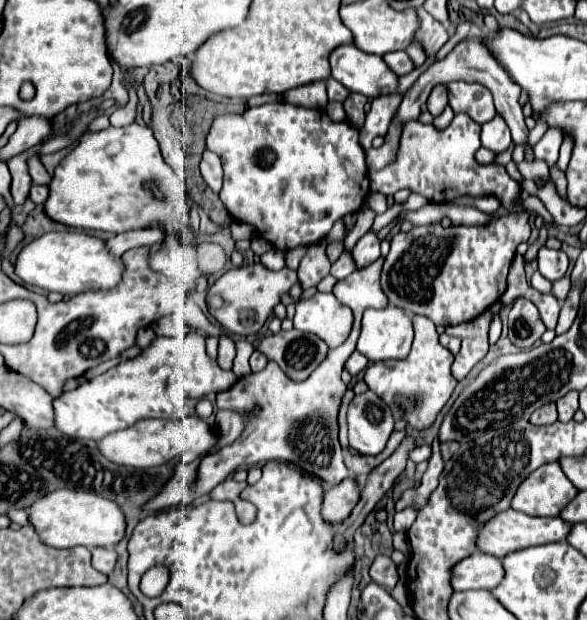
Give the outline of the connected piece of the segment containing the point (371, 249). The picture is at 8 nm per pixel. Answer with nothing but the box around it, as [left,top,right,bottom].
[353,232,381,268]

